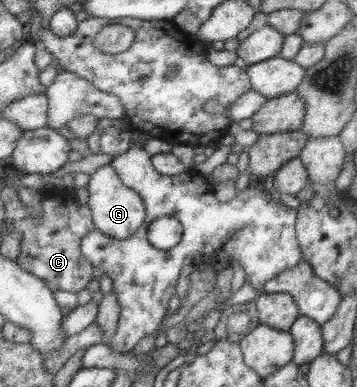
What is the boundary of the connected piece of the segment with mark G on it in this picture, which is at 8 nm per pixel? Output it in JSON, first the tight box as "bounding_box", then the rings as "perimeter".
{"bounding_box":[86,164,145,239],"perimeter":[[[110,164],[99,166],[90,175],[86,185],[88,191],[88,206],[91,210],[94,229],[115,239],[127,239],[133,235],[144,222],[145,208],[139,194],[125,187]]]}

